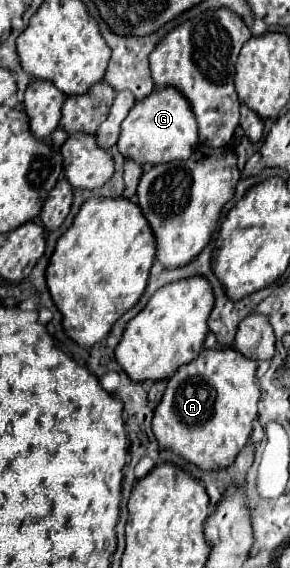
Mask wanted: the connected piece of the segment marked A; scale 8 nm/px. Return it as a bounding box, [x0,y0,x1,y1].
[153,349,261,471]

